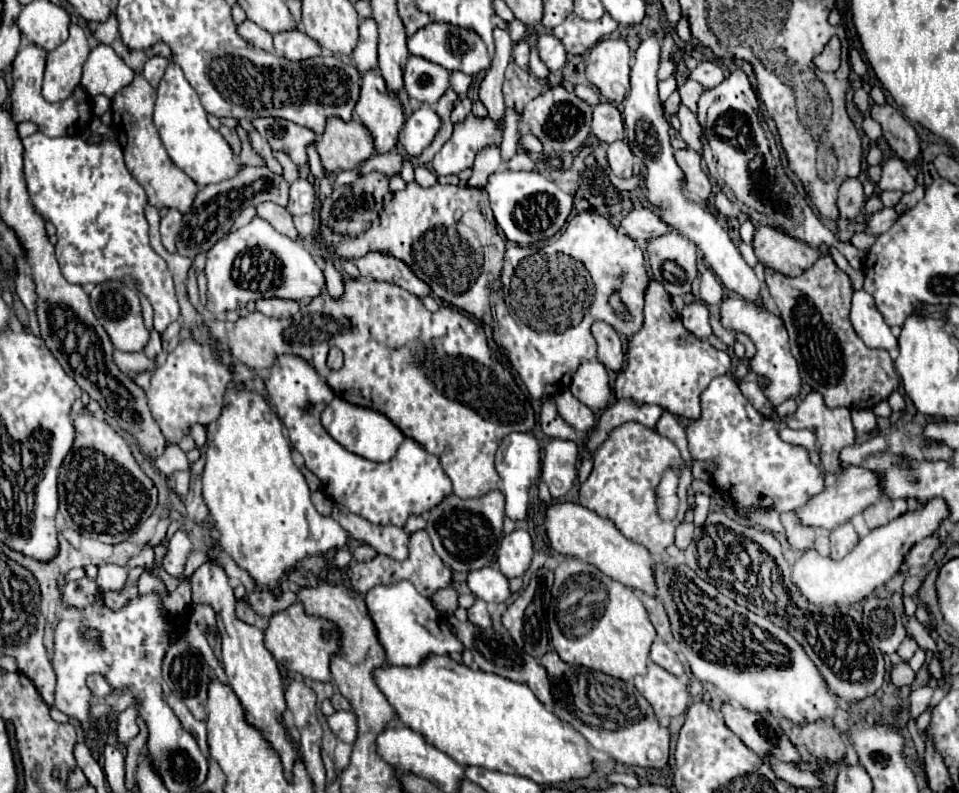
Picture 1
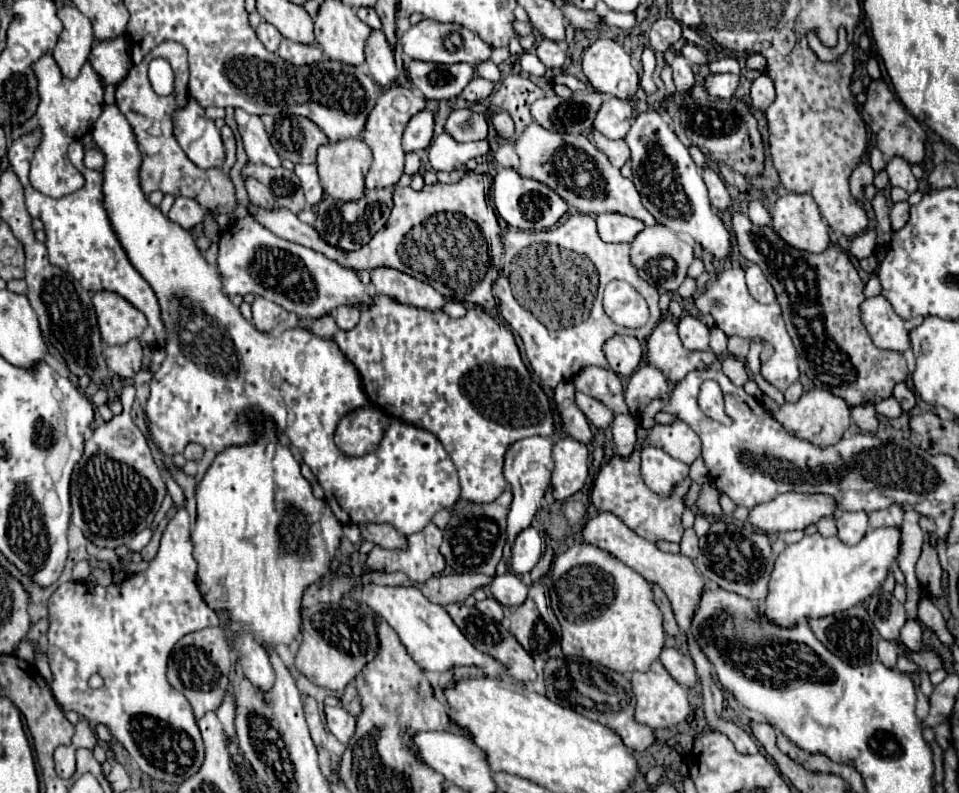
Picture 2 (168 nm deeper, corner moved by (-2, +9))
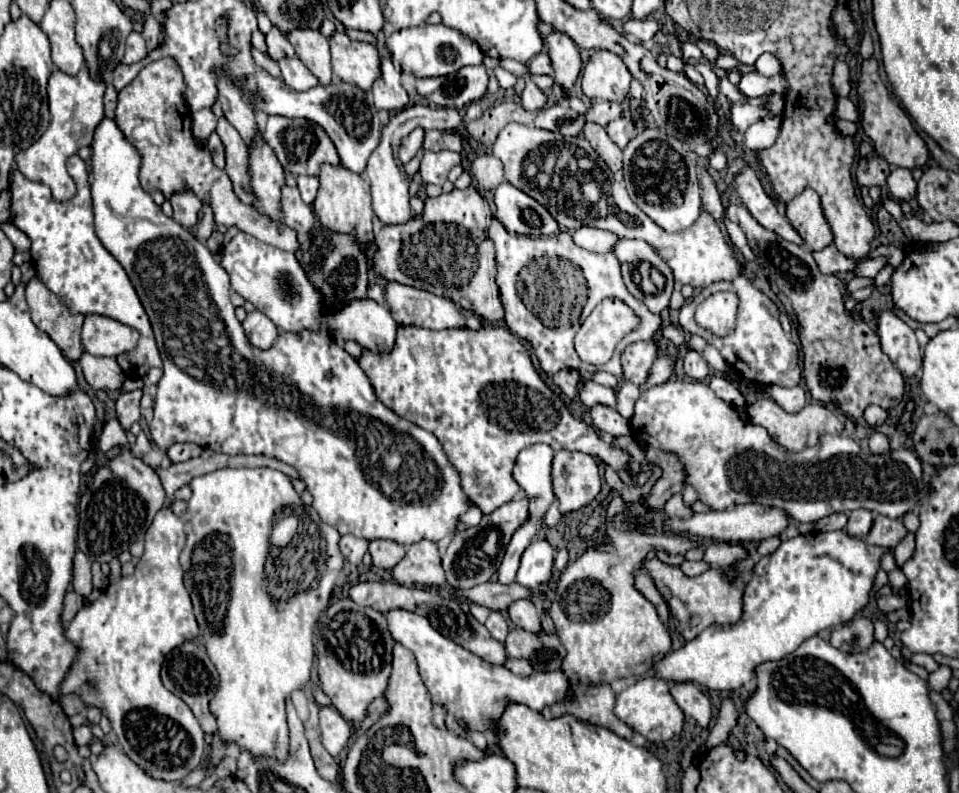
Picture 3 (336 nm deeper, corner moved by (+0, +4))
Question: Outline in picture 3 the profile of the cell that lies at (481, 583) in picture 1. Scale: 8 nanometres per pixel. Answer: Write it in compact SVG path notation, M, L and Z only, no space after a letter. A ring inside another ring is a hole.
M526 598L526 600L514 600L508 606L506 612L508 612L510 620L516 626L520 626L520 628L530 630L530 632L540 632L542 630L540 616L538 616L538 612L536 612L536 608L534 608L534 604L532 604L530 598Z

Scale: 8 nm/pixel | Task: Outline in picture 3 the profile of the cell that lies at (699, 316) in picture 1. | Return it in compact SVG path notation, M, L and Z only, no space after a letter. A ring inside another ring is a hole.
M684 348L684 370L694 380L706 380L710 374L710 368L704 356L692 348Z

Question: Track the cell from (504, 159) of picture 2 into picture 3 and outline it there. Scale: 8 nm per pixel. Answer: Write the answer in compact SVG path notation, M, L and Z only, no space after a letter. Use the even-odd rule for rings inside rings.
M492 154L478 156L472 162L472 174L474 174L476 186L480 190L494 190L498 184L504 182L502 162L496 156L492 156Z

